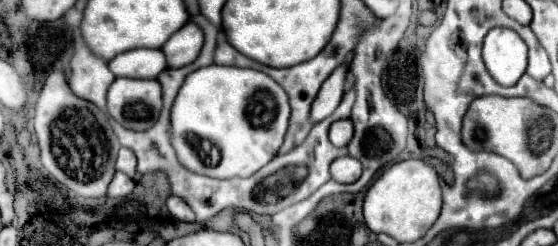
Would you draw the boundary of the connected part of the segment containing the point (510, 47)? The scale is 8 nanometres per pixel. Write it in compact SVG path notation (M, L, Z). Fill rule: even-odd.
M492 28L484 38L486 70L500 86L514 86L526 72L526 44L510 28Z

